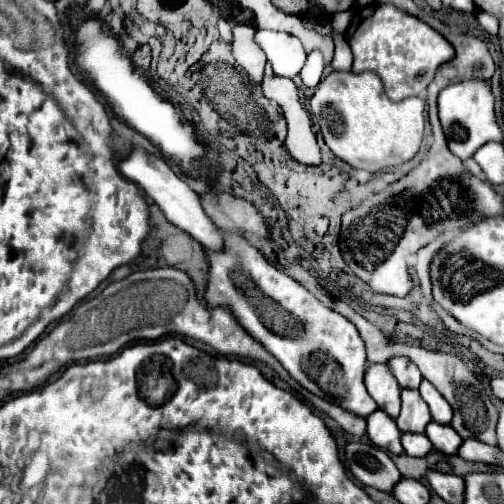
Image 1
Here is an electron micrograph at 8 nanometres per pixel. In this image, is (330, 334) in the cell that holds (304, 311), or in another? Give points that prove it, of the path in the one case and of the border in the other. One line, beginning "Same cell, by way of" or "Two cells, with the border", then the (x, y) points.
Same cell, by way of (320, 321)

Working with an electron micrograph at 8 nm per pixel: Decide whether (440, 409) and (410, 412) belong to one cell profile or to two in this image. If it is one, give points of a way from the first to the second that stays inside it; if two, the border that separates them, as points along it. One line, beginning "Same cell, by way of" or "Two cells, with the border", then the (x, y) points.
Two cells, with the border (418, 390), (420, 396), (425, 400), (425, 403), (427, 403), (427, 405), (429, 406), (432, 420)

